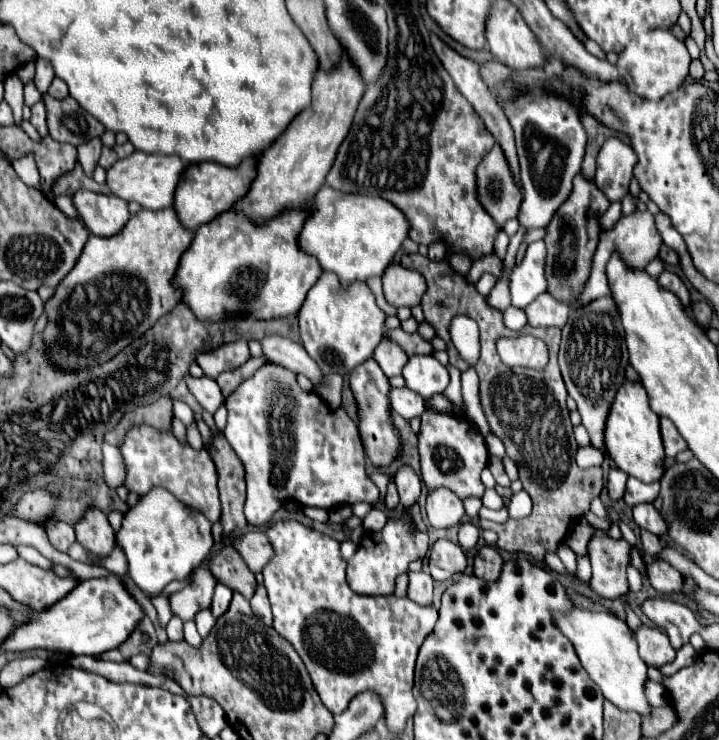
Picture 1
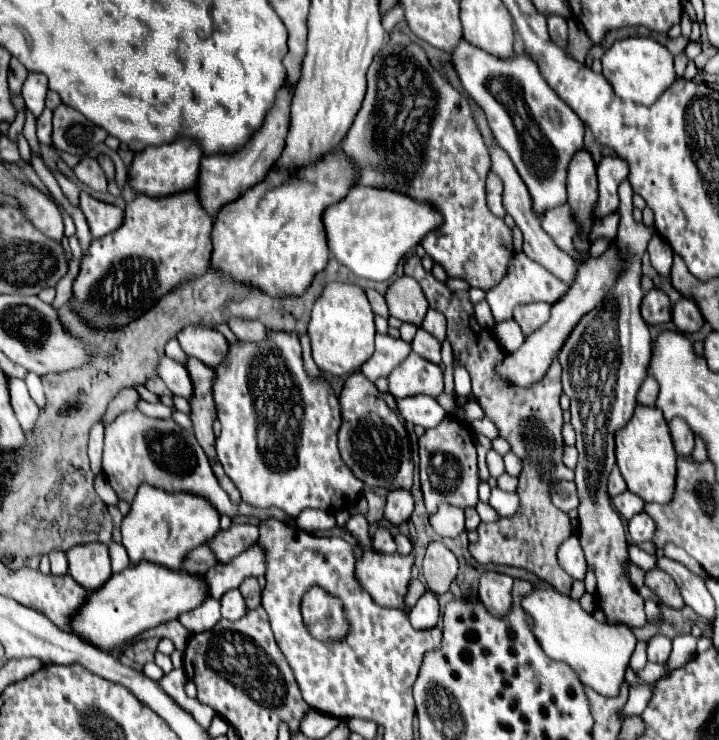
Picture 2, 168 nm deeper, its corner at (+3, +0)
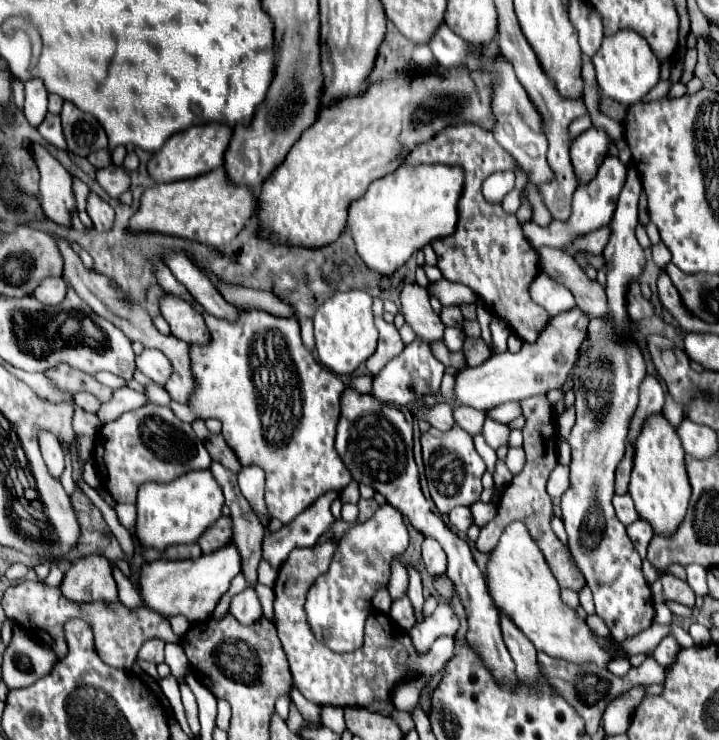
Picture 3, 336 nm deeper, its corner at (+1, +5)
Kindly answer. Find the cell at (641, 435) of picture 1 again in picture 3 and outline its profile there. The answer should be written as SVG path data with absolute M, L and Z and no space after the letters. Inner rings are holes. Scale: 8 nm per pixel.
M652 415L646 419L646 425L640 437L634 443L634 469L630 479L630 497L638 511L638 517L648 521L656 535L672 537L680 523L684 521L692 487L684 469L684 451L676 431L664 419L664 415Z

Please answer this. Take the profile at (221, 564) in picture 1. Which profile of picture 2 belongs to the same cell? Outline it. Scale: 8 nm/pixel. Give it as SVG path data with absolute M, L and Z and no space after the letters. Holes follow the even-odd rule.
M204 544L204 546L200 546L200 548L194 548L194 550L186 556L186 560L184 560L184 570L198 576L198 574L208 572L208 570L210 570L212 566L216 566L216 564L218 564L218 558L216 558L214 552L210 550L210 546Z

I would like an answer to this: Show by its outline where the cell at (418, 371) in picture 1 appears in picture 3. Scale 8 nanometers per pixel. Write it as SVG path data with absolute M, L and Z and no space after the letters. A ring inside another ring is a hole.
M414 339L410 345L404 347L404 351L398 357L394 357L378 375L374 375L370 395L380 403L408 405L414 399L418 399L418 395L430 395L430 391L438 391L442 375L444 365L432 355L430 345L422 339Z

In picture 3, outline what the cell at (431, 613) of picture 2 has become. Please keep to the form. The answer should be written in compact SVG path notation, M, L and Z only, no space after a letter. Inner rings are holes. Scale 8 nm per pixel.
M440 603L438 609L434 611L434 615L426 617L422 623L414 625L408 635L414 643L414 649L418 655L424 655L430 651L432 643L442 637L442 635L448 635L448 637L454 637L456 631L460 627L460 619L456 617L456 613L452 611L452 607Z

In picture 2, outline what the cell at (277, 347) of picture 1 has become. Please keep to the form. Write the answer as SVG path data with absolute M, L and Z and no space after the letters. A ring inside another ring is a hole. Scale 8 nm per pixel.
M230 320L228 322L232 332L242 340L242 342L262 342L268 338L268 330L262 322L258 320Z

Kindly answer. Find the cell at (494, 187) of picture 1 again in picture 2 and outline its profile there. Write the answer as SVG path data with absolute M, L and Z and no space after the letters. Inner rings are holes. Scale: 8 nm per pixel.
M494 172L488 174L486 196L488 196L488 208L492 210L492 214L498 216L498 218L504 218L506 210L502 206L502 180Z

